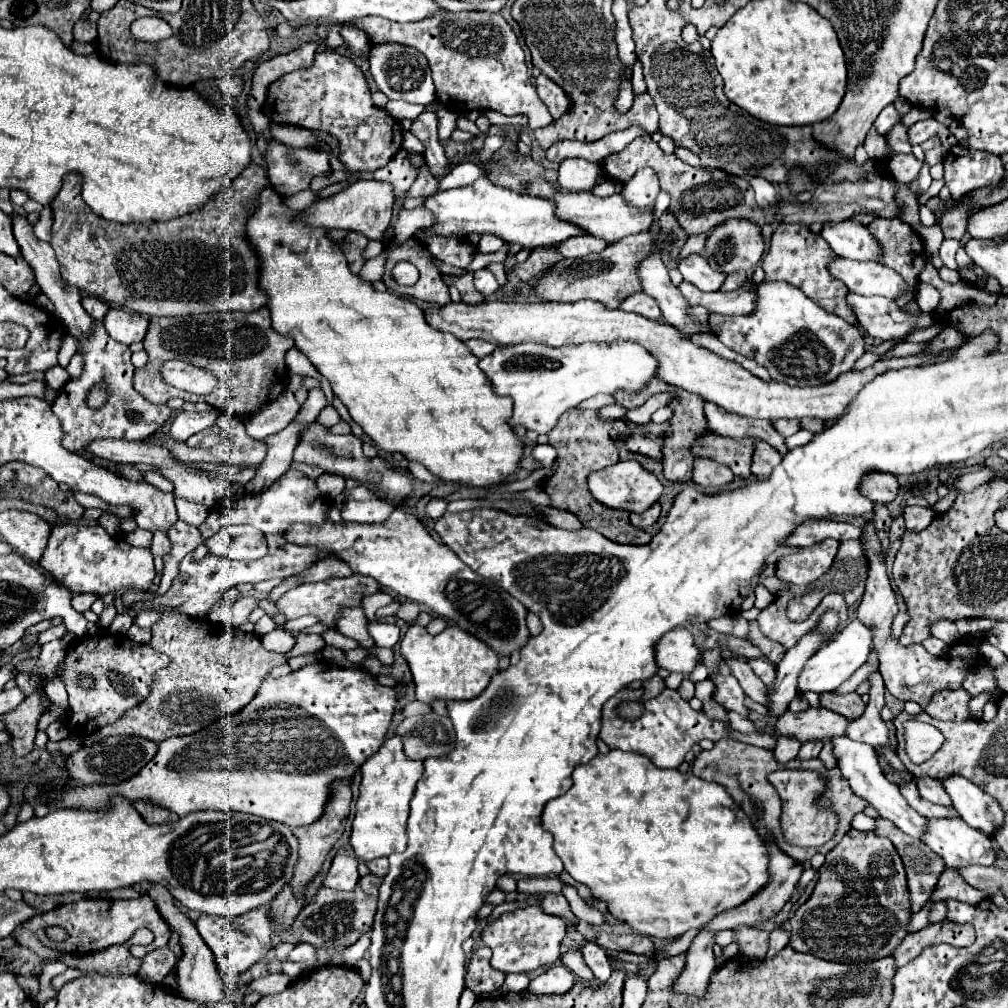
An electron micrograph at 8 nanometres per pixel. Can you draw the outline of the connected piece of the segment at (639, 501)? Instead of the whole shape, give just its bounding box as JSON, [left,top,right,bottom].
[589,460,663,512]

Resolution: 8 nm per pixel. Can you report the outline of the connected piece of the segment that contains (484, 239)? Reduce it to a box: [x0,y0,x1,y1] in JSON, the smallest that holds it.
[477,236,505,253]

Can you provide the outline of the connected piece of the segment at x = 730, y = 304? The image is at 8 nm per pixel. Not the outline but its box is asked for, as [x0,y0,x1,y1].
[679,280,757,316]

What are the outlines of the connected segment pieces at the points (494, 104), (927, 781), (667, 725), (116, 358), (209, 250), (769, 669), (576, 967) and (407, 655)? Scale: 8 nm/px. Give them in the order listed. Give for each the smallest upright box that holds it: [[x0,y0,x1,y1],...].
[[355,12,553,128],[917,778,951,806],[599,688,755,768],[53,320,171,452],[51,164,267,316],[749,660,775,686],[561,948,593,982],[401,624,499,704]]

